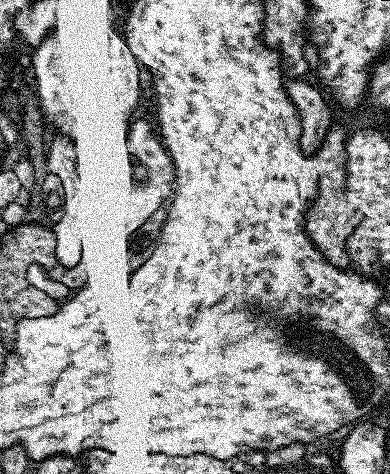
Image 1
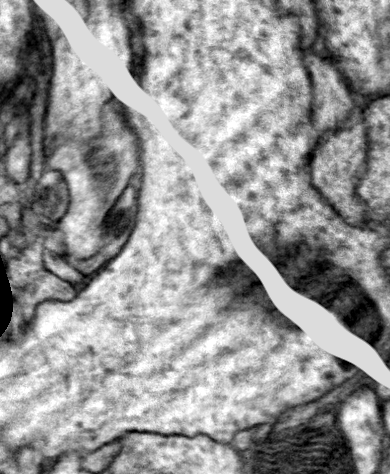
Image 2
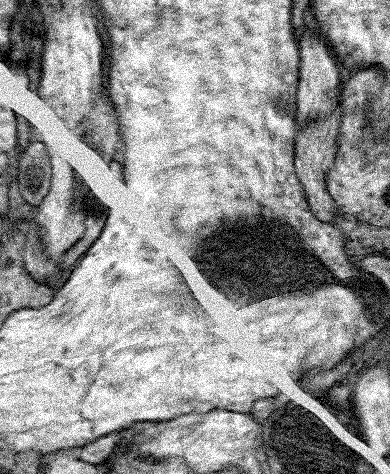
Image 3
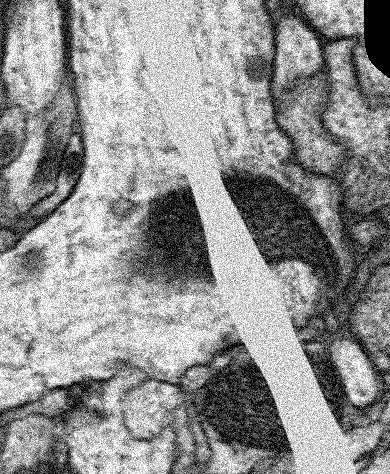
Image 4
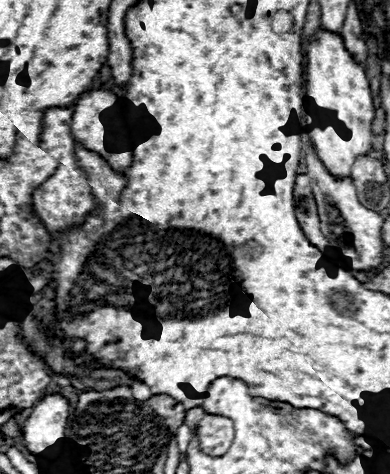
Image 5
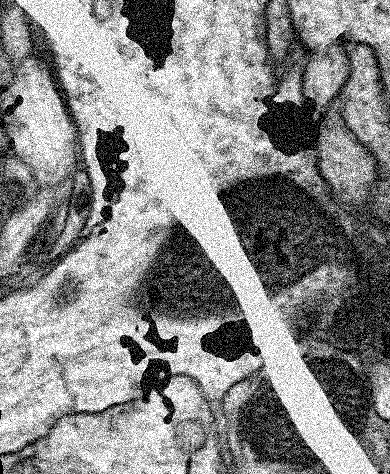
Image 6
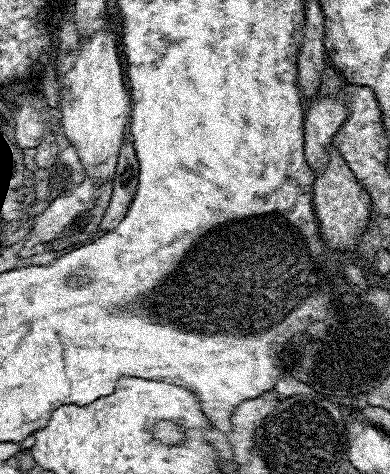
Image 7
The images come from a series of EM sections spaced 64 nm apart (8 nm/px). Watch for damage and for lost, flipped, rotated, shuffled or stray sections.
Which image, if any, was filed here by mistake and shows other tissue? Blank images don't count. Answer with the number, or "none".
none

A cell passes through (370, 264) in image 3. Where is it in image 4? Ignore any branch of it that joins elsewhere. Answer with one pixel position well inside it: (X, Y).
(367, 233)

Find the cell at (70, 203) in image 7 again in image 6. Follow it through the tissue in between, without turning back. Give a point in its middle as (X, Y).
(24, 246)

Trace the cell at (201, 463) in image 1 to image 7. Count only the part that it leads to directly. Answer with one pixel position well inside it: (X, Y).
(167, 433)

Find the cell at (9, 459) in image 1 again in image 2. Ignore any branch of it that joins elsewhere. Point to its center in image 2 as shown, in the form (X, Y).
(29, 463)

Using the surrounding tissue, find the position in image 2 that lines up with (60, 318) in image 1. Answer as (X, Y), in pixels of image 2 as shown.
(78, 304)

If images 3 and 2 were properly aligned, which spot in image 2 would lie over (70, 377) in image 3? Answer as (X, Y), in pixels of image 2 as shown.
(65, 386)

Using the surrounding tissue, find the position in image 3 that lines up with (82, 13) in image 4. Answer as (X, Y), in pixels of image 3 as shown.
(121, 45)

